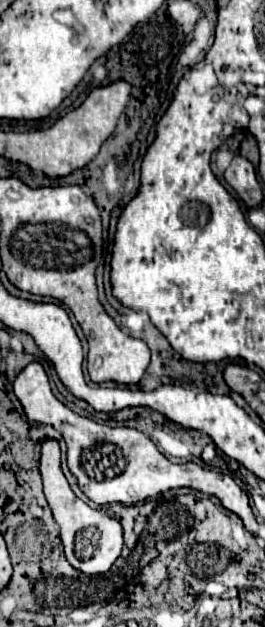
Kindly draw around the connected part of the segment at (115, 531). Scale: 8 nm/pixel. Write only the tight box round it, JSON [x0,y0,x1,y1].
[40,440,122,574]

